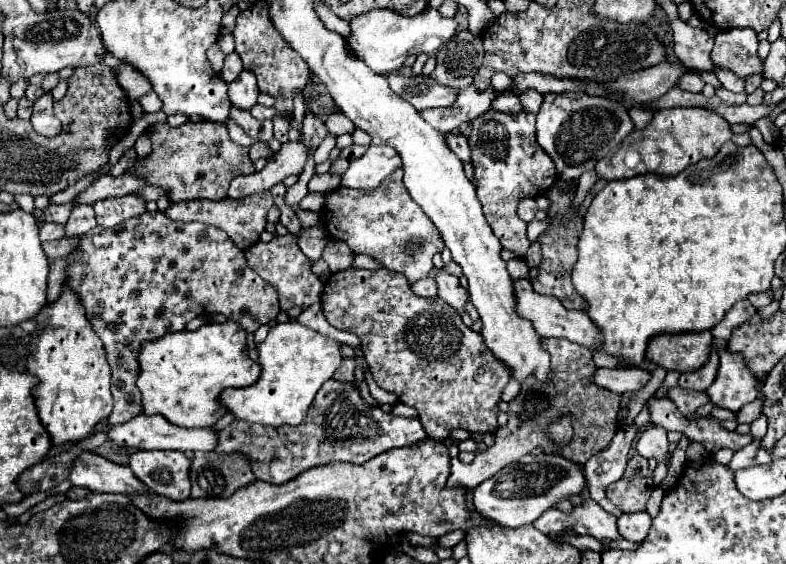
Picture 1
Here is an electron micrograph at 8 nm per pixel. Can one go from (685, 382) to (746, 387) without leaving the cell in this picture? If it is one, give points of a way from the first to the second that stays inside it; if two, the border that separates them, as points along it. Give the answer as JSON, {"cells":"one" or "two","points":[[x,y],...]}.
{"cells":"two","points":[[706,392],[708,390],[708,387],[710,387],[710,385],[712,385],[712,383],[714,382],[714,379],[716,379],[719,367],[719,352]]}

